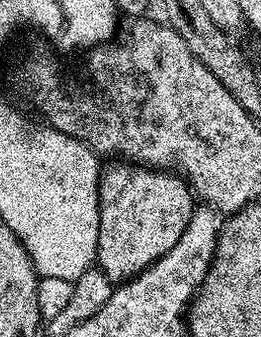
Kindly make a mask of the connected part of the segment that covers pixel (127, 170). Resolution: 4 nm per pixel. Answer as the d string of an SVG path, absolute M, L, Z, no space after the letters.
M130 162L108 164L111 165L108 168L106 165L99 177L99 233L95 259L113 282L126 282L177 246L177 238L185 234L185 226L189 226L197 200L190 184L174 171L152 170Z

